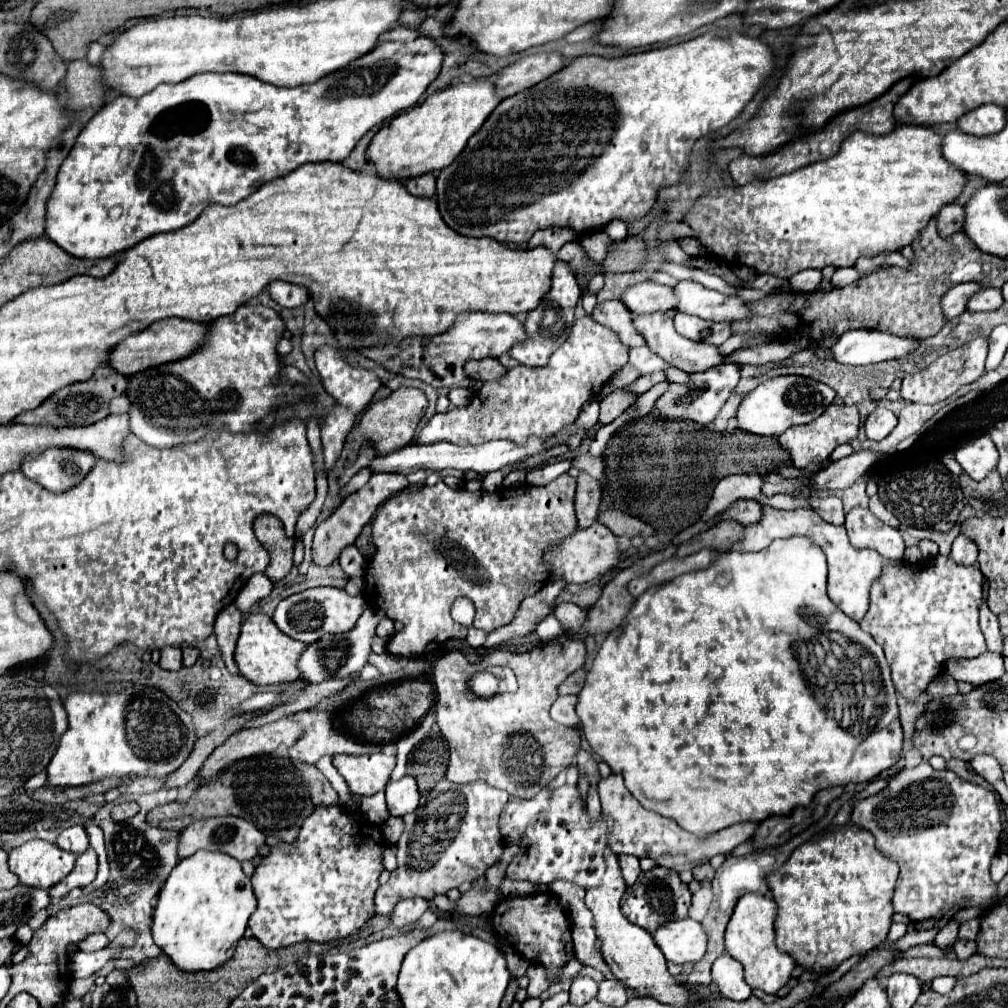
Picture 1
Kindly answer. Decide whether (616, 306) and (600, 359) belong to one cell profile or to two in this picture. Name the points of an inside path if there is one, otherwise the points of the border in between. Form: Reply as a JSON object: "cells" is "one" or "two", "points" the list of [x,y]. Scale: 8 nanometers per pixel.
{"cells":"two","points":[[591,315],[595,322],[618,332],[623,344],[626,344],[630,349]]}

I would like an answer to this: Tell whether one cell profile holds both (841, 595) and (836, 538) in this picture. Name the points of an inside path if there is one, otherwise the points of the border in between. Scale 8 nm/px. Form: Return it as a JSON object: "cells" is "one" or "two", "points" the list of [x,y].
{"cells":"one","points":[[844,583]]}

